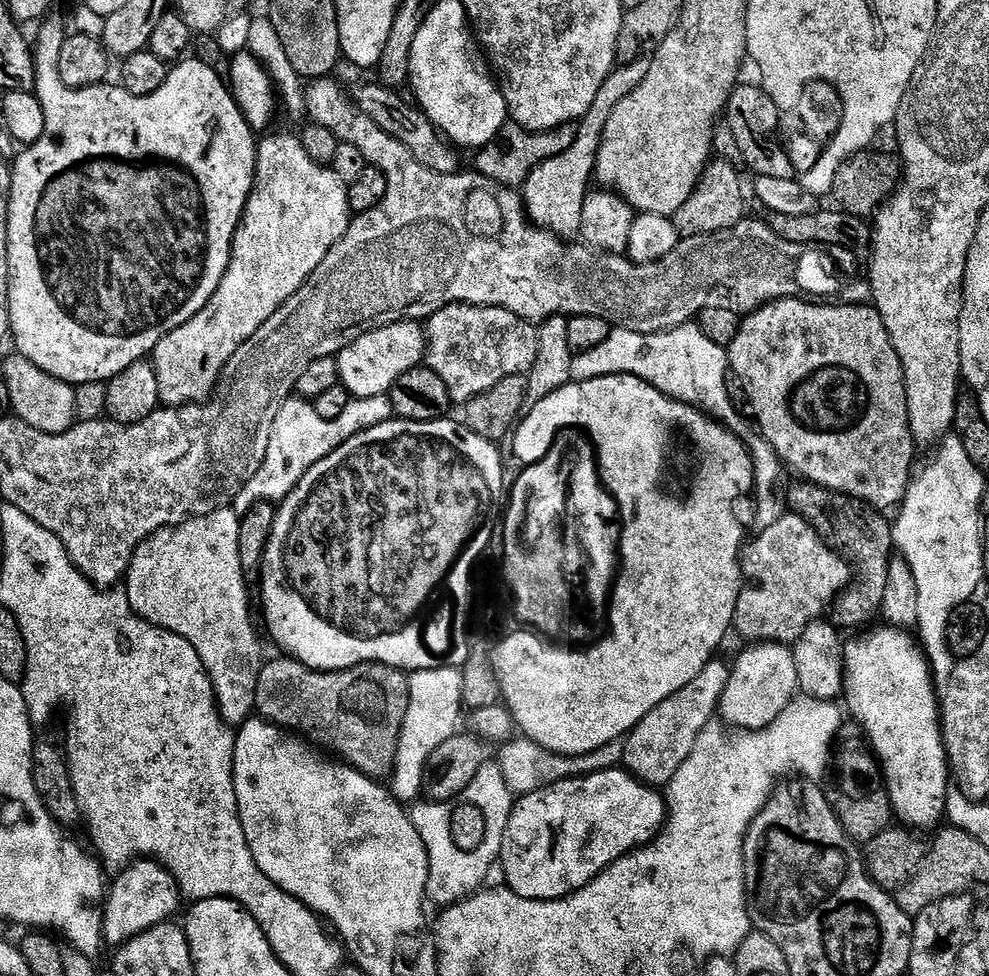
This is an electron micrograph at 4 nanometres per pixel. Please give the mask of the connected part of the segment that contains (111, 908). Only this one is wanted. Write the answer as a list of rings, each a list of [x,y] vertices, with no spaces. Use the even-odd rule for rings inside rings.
[[[137,858],[124,870],[125,872],[117,878],[116,885],[113,888],[111,885],[104,905],[104,942],[108,946],[127,945],[137,936],[149,932],[151,928],[157,928],[160,924],[171,921],[172,915],[180,908],[181,881],[179,879],[176,881],[159,859]]]

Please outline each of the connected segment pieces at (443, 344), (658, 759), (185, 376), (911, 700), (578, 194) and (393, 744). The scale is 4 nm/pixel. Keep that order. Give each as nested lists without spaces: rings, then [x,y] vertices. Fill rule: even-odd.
[[[451,304],[427,317],[426,367],[446,382],[453,401],[463,406],[490,386],[498,386],[502,378],[531,372],[538,358],[539,341],[539,327],[510,310]]]
[[[714,658],[698,674],[698,678],[694,678],[694,682],[686,682],[678,694],[666,698],[666,702],[660,702],[654,710],[650,710],[650,714],[646,714],[646,718],[642,718],[630,734],[624,755],[627,771],[647,778],[656,786],[671,785],[686,758],[690,758],[702,730],[713,723],[731,676],[731,667],[727,663],[724,665],[720,658]]]
[[[303,143],[296,148],[296,160],[294,158],[292,160],[269,159],[266,166],[269,168],[268,181],[265,184],[263,181],[255,189],[252,199],[248,201],[242,223],[236,229],[232,246],[232,263],[228,265],[228,273],[224,275],[220,289],[193,320],[186,322],[166,338],[162,338],[162,342],[158,342],[154,353],[154,363],[162,381],[162,400],[165,405],[179,406],[207,400],[215,392],[220,375],[224,373],[225,366],[231,364],[234,353],[265,327],[263,324],[319,270],[320,263],[328,256],[328,251],[336,243],[337,247],[347,237],[354,209],[350,199],[349,185],[347,183],[344,185],[343,178],[338,173],[332,172],[336,170],[322,164],[315,164],[310,154],[306,154]],[[250,234],[268,234],[268,242],[266,238],[256,240],[260,242],[260,246],[252,250],[250,244],[254,242],[254,236]],[[268,250],[274,252],[270,254],[270,258],[266,254]],[[266,260],[274,260],[274,270],[260,270],[262,272],[260,276],[258,274],[252,276],[252,270],[268,268]]]
[[[884,626],[881,632],[847,641],[846,700],[848,696],[848,708],[860,719],[883,767],[893,813],[909,825],[939,825],[948,800],[950,765],[942,731],[942,704],[936,701],[938,688],[923,651],[906,636],[903,631]]]
[[[651,59],[632,60],[629,64],[621,63],[602,82],[602,90],[598,90],[598,98],[594,98],[594,106],[586,110],[586,114],[578,122],[578,138],[574,138],[574,146],[566,150],[566,154],[558,154],[558,158],[550,158],[542,162],[526,178],[522,189],[524,210],[529,220],[561,241],[576,240],[582,226],[582,206],[590,194],[588,183],[593,183],[596,175],[596,159],[602,146],[602,134],[606,134],[606,122],[610,122],[610,114],[627,98],[633,90],[638,90],[639,84],[650,74]]]
[[[295,658],[284,659],[288,660],[269,659],[264,665],[260,675],[259,696],[256,699],[259,715],[265,720],[279,724],[285,730],[291,730],[315,742],[321,749],[331,750],[337,757],[343,758],[359,772],[363,772],[365,776],[387,777],[391,766],[396,763],[402,726],[406,722],[406,714],[410,706],[408,676],[399,668],[391,668],[389,664],[375,662],[343,668],[340,672],[321,672]]]

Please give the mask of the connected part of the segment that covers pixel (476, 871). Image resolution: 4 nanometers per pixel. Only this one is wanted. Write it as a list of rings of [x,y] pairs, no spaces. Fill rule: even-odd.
[[[493,762],[482,766],[459,796],[443,802],[420,802],[411,809],[412,825],[418,830],[422,842],[426,846],[428,855],[428,894],[427,899],[439,906],[451,906],[467,900],[473,894],[485,887],[484,879],[492,872],[492,867],[497,867],[504,850],[504,835],[512,817],[514,807],[514,791],[508,783],[506,774],[499,763]]]

